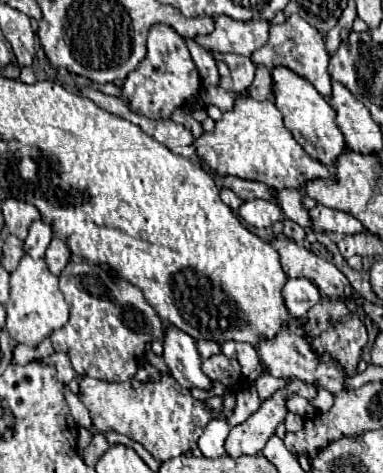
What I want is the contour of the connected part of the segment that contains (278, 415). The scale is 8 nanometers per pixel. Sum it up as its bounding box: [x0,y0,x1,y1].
[225,379,317,457]

